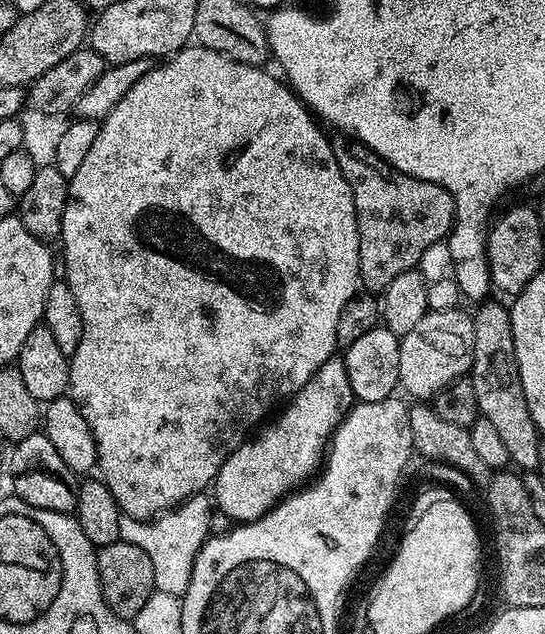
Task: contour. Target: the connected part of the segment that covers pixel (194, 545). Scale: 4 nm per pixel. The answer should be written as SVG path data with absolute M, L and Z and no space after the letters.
M203 492L184 499L179 506L174 507L173 510L167 510L166 513L158 515L157 518L139 520L123 516L120 520L121 541L136 544L136 548L141 548L148 555L148 560L152 560L155 591L168 592L179 596L186 593L188 580L192 578L192 564L196 562L196 556L202 545L205 544L206 539L211 537L212 534L212 529L210 530L210 506L212 510L211 495Z

